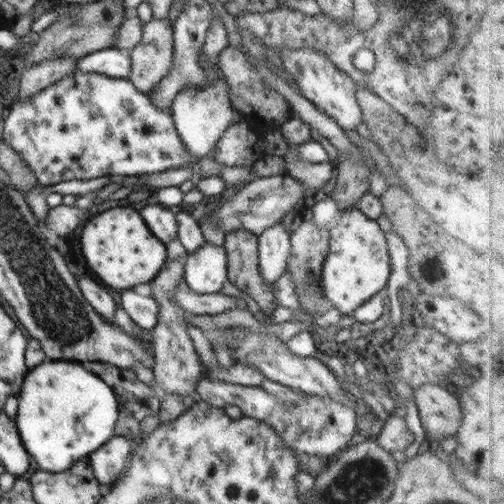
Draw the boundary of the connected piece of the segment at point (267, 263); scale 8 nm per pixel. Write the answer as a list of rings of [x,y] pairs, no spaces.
[[[295,217],[272,224],[258,237],[259,273],[264,282],[274,282],[287,271],[287,260],[291,252],[291,228]]]

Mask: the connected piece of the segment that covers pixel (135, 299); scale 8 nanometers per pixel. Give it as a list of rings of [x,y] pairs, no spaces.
[[[128,289],[120,296],[125,313],[140,326],[149,330],[158,323],[158,302],[151,296],[142,296]]]

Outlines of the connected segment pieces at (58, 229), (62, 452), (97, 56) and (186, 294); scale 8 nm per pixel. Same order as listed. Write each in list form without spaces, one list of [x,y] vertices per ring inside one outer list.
[[[59,205],[48,208],[46,220],[42,223],[59,237],[67,238],[77,226],[83,226],[88,221],[88,208],[76,208],[76,206]]]
[[[46,360],[29,369],[16,397],[18,409],[14,421],[38,470],[48,473],[69,470],[82,456],[88,456],[110,436],[115,436],[118,396],[106,382],[70,360]]]
[[[111,47],[78,59],[75,72],[96,72],[109,77],[126,79],[130,74],[130,67],[132,64],[129,53]]]
[[[182,280],[182,282],[178,284],[178,288],[176,288],[174,301],[176,301],[184,311],[194,315],[220,314],[220,312],[238,308],[236,297],[223,293],[196,294],[196,292],[190,290],[184,280]]]

